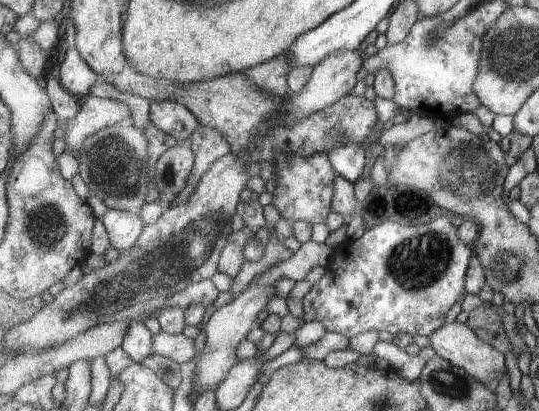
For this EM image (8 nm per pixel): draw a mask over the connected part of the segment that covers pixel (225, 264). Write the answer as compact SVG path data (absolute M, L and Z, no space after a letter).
M249 226L231 234L227 246L220 256L219 272L231 276L234 280L235 276L241 272L241 266L246 262L245 256L243 256L243 248L251 238L255 238L255 230L251 230Z

